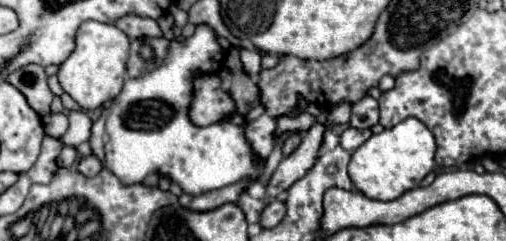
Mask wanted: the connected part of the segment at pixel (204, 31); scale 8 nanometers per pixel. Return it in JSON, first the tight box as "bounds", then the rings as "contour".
{"bounds":[92,26,258,196],"contour":[[[196,26],[196,32],[184,44],[170,42],[168,58],[156,70],[136,80],[126,80],[122,92],[92,124],[92,154],[124,184],[138,184],[150,172],[158,172],[178,182],[192,196],[224,188],[240,178],[258,178],[258,168],[254,166],[242,126],[216,122],[198,128],[188,120],[194,76],[198,72],[218,74],[222,66],[224,50],[208,26]]]}

